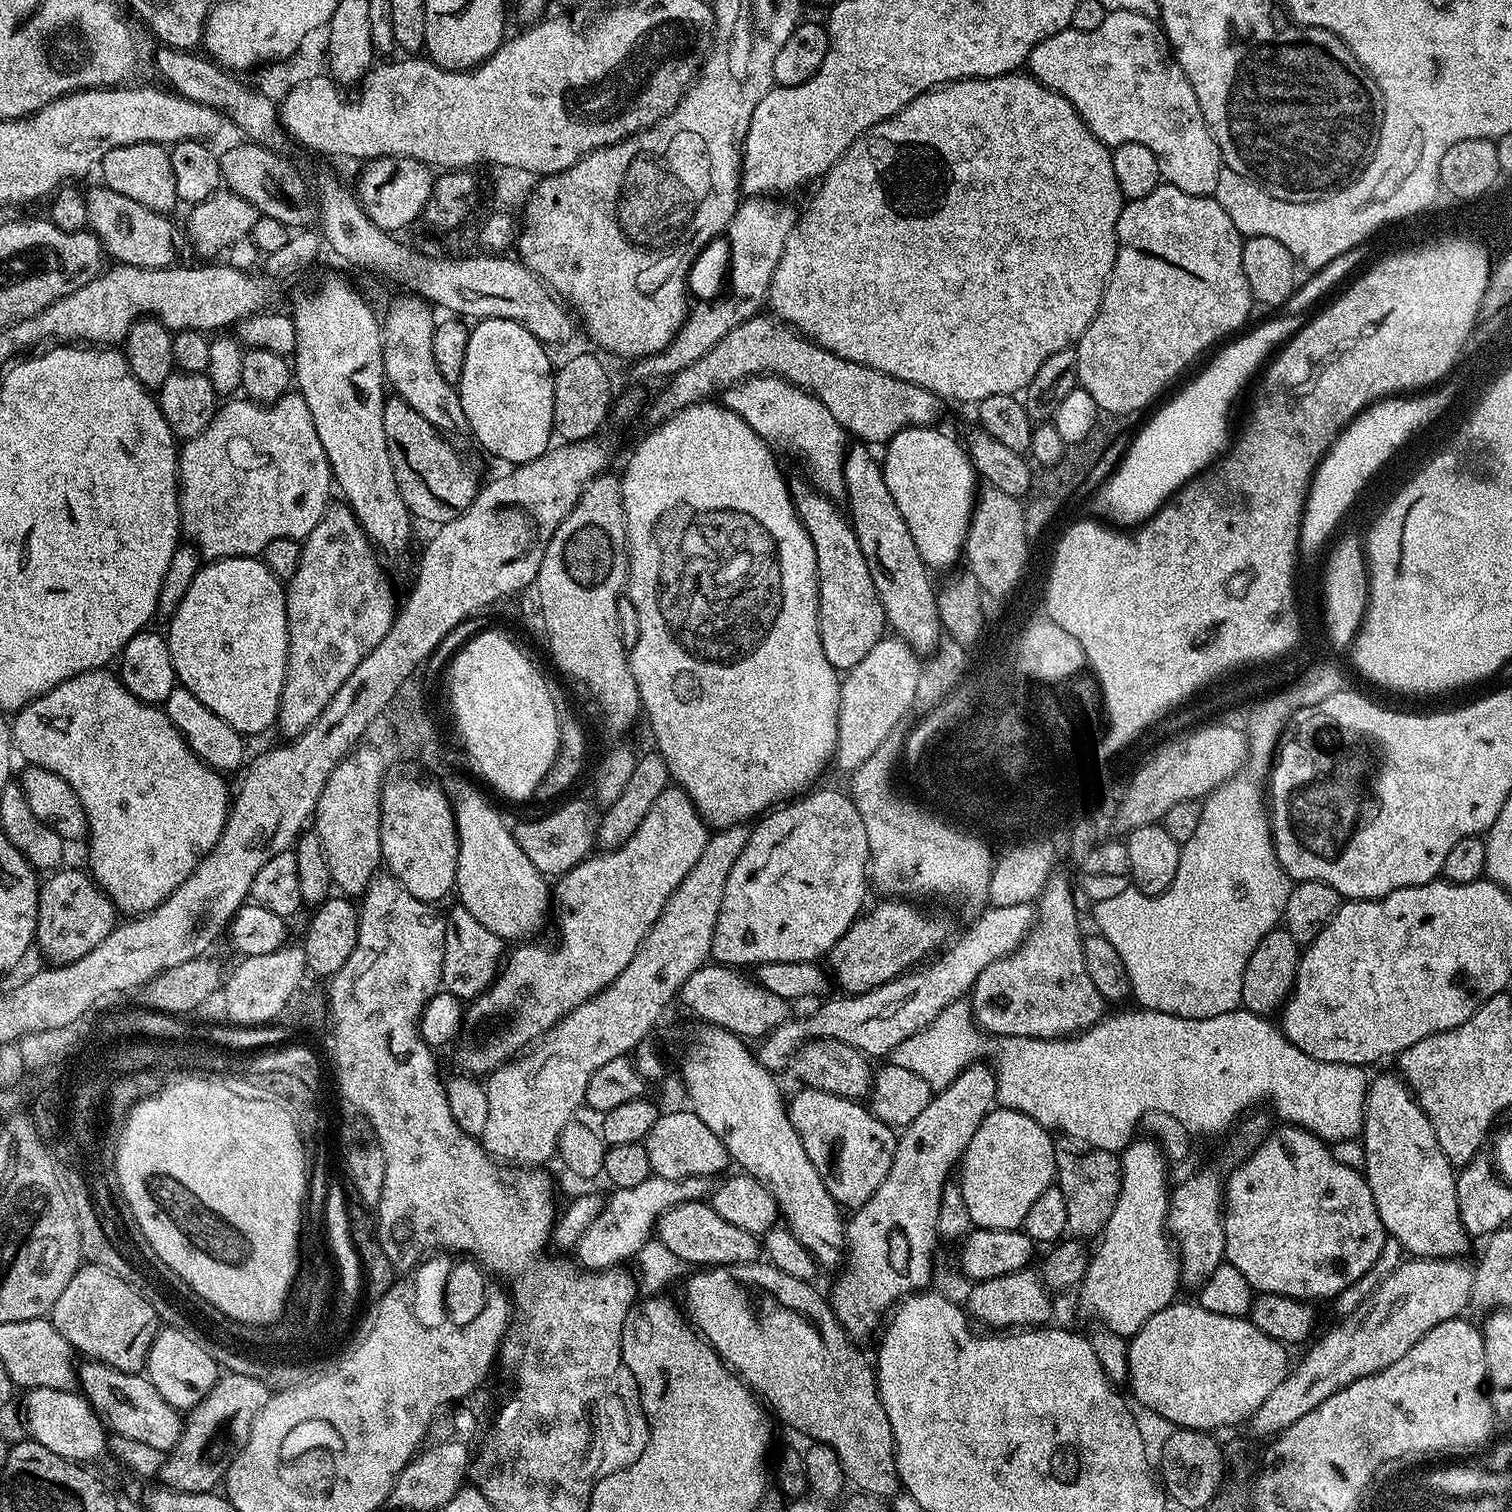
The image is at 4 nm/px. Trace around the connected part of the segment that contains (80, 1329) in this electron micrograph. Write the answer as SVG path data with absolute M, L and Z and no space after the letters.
M91 1262L85 1263L66 1282L66 1290L58 1294L58 1302L54 1302L50 1319L58 1333L66 1338L66 1342L77 1353L80 1352L92 1362L108 1364L111 1368L117 1368L123 1372L135 1372L137 1374L145 1371L148 1363L148 1351L158 1331L158 1313L145 1293L133 1288L122 1278L118 1278L109 1268L103 1268L101 1264Z

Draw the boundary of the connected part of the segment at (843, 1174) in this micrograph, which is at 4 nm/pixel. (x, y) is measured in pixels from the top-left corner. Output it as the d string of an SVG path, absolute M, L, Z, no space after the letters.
M801 1087L799 1091L800 1093L793 1100L791 1097L787 1109L790 1122L802 1142L802 1150L806 1150L810 1162L814 1162L814 1170L818 1170L828 1194L836 1200L841 1209L860 1208L872 1197L874 1190L882 1186L886 1174L890 1174L898 1139L897 1133L880 1121L863 1103L834 1094L826 1094L822 1090L813 1088Z

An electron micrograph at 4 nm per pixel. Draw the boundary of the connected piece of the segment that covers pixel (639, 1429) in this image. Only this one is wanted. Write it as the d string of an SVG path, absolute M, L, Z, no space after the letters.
M621 1353L617 1355L615 1368L606 1370L605 1376L600 1377L598 1385L594 1386L593 1394L584 1398L584 1416L588 1416L588 1448L592 1448L592 1456L596 1456L596 1468L592 1468L594 1480L589 1480L593 1488L601 1477L628 1468L641 1456L649 1442L649 1430L640 1409L636 1379Z

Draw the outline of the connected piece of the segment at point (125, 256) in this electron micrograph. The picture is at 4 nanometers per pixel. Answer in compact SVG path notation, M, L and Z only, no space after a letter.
M106 186L87 189L88 222L91 231L99 236L107 255L113 261L142 266L143 268L171 268L176 260L176 228L168 221L167 215L142 206L142 202L134 202L134 198L126 198L126 194L118 194Z

